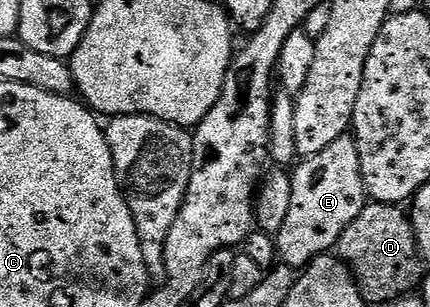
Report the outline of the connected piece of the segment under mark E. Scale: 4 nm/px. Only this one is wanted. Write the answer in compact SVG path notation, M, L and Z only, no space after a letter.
M353 136L328 143L324 151L297 162L292 173L292 203L288 219L276 235L281 264L295 271L306 268L317 257L329 254L341 242L344 231L364 211L368 194L360 165L360 151Z

